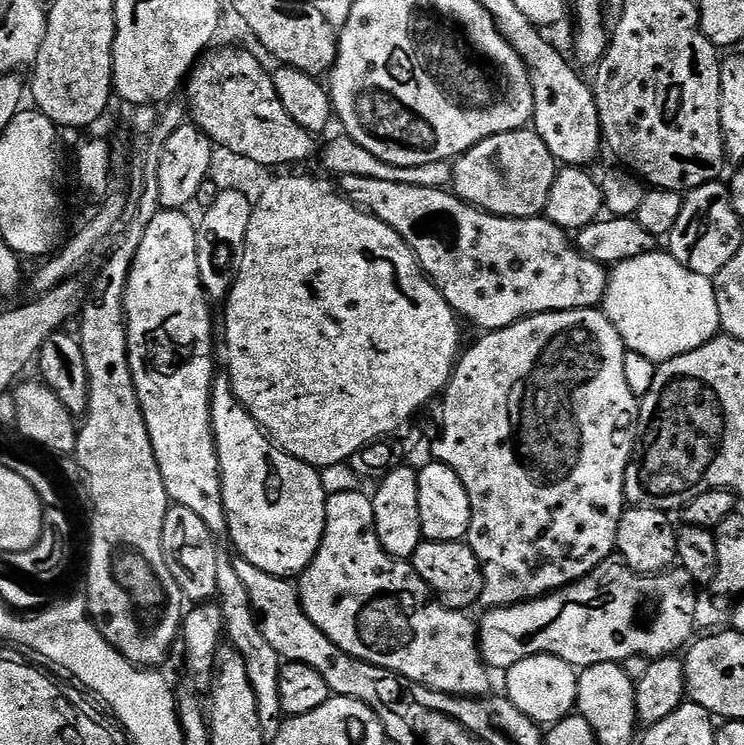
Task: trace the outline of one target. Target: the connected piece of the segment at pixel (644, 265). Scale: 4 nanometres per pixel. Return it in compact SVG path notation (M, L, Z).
M663 251L642 254L615 265L608 278L608 293L602 301L602 311L618 330L625 349L657 362L672 360L676 356L698 350L706 342L715 340L721 331L715 283L707 276L694 274L667 251Z

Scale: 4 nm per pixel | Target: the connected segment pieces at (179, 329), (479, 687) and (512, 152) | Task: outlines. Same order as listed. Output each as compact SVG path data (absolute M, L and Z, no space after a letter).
M161 210L154 222L146 226L146 234L142 234L142 246L138 246L124 291L128 365L169 501L198 514L212 535L220 538L225 535L220 529L224 487L220 481L216 435L212 433L212 386L217 375L216 360L212 357L212 312L208 309L210 297L198 274L197 225L192 224L188 214L184 210Z
M357 490L329 496L326 518L328 525L324 528L320 549L298 580L300 604L310 622L314 622L314 626L318 626L318 630L322 630L322 634L326 634L326 638L334 641L344 652L375 668L395 672L413 684L422 684L448 696L476 698L487 693L484 691L488 688L490 672L480 655L477 625L468 614L446 608L439 602L420 605L404 601L404 596L425 595L426 585L409 561L393 560L386 550L382 550L374 530L374 506L369 493Z
M520 128L517 132L494 134L459 157L452 170L451 187L455 195L482 212L530 220L547 209L557 171L558 163L538 133Z

